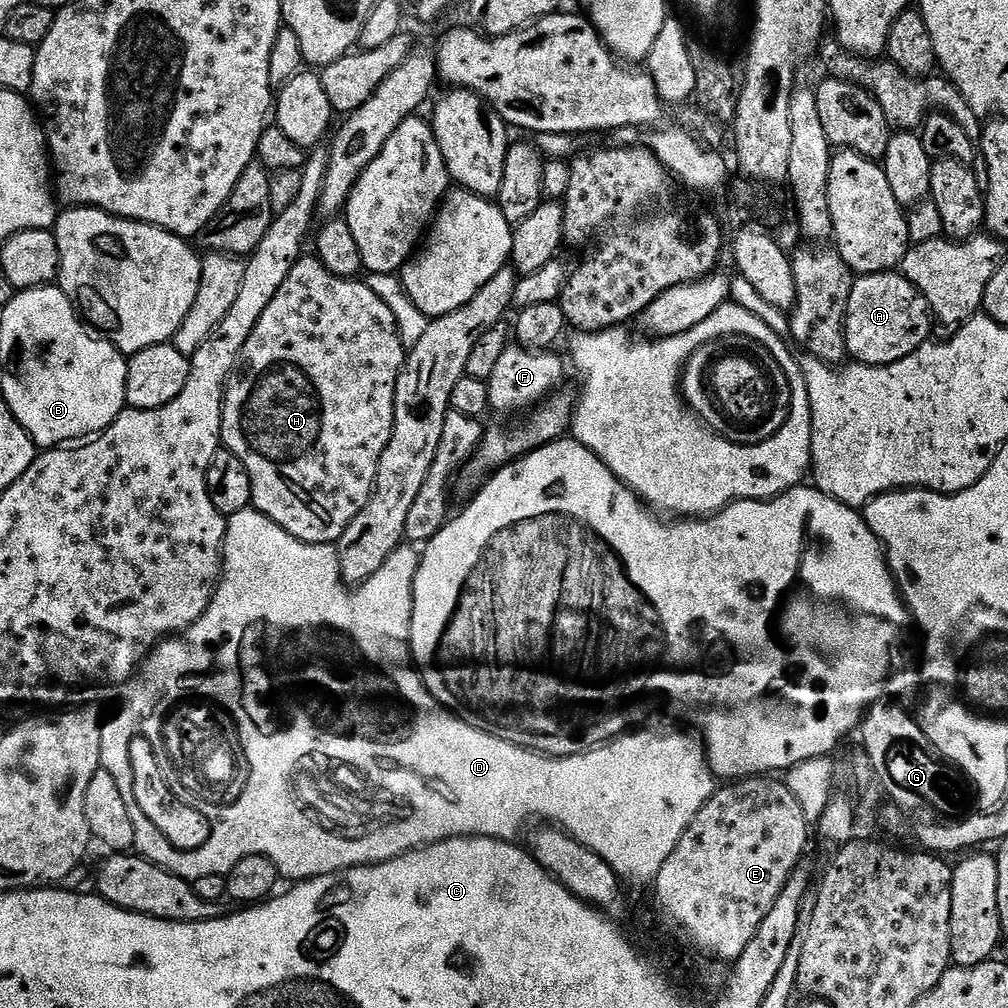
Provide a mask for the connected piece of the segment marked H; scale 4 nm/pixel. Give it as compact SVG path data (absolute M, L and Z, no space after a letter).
M308 254L301 258L286 274L286 282L274 294L270 306L258 318L258 326L254 326L254 334L240 351L240 362L235 372L228 377L224 389L224 409L220 419L220 438L223 447L229 448L238 458L242 458L242 466L246 466L246 474L250 474L252 487L251 507L257 508L266 518L270 518L282 530L286 530L294 538L307 544L336 544L340 536L358 518L362 506L372 496L372 487L378 474L378 462L382 458L382 450L390 442L390 434L394 426L394 402L396 401L396 383L400 377L400 369L404 367L406 349L398 335L398 326L394 314L390 314L390 306L370 290L363 279L335 276L322 266L315 255Z

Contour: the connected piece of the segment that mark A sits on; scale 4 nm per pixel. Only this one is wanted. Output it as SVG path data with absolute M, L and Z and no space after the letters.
M893 270L890 272L869 272L867 274L860 274L853 279L852 289L850 290L850 298L846 306L844 314L844 341L848 347L847 355L851 357L855 363L858 364L873 364L874 366L882 366L883 364L893 364L902 358L906 358L910 354L914 354L914 350L921 348L929 339L928 331L934 328L934 317L928 310L928 303L926 298L922 298L922 294L916 289L908 279L905 278L899 271Z

